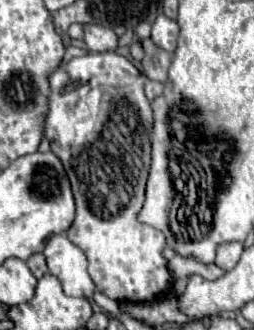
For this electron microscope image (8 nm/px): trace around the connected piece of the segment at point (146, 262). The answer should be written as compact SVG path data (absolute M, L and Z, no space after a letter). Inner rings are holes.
M89 52L71 62L79 66L71 70L71 76L81 76L81 80L69 84L91 86L85 96L89 106L83 100L69 100L75 94L67 92L67 62L51 76L51 100L45 126L45 138L67 168L77 202L77 216L67 236L85 252L89 274L99 292L119 302L151 302L169 290L171 276L167 260L161 254L167 246L165 236L137 222L151 162L149 132L153 128L153 114L143 92L147 78L127 58L115 52ZM55 120L67 120L67 126L55 128Z

